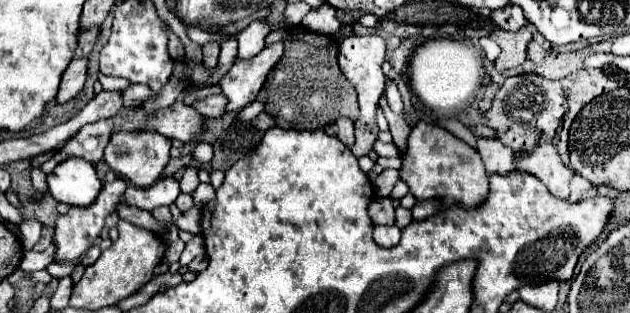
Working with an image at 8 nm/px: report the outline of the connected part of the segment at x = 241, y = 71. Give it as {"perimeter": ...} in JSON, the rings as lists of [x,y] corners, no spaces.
{"perimeter":[[[284,42],[266,46],[256,58],[248,62],[234,62],[232,68],[222,76],[222,94],[228,96],[228,112],[240,110],[252,104],[264,86],[268,72],[280,62],[284,54]]]}

